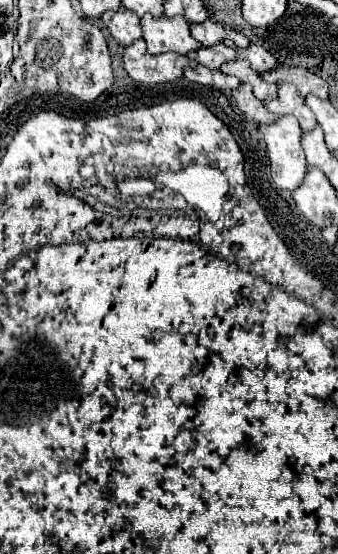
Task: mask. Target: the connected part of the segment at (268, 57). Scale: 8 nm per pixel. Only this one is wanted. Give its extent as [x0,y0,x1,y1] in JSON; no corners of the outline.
[244,44,278,72]

